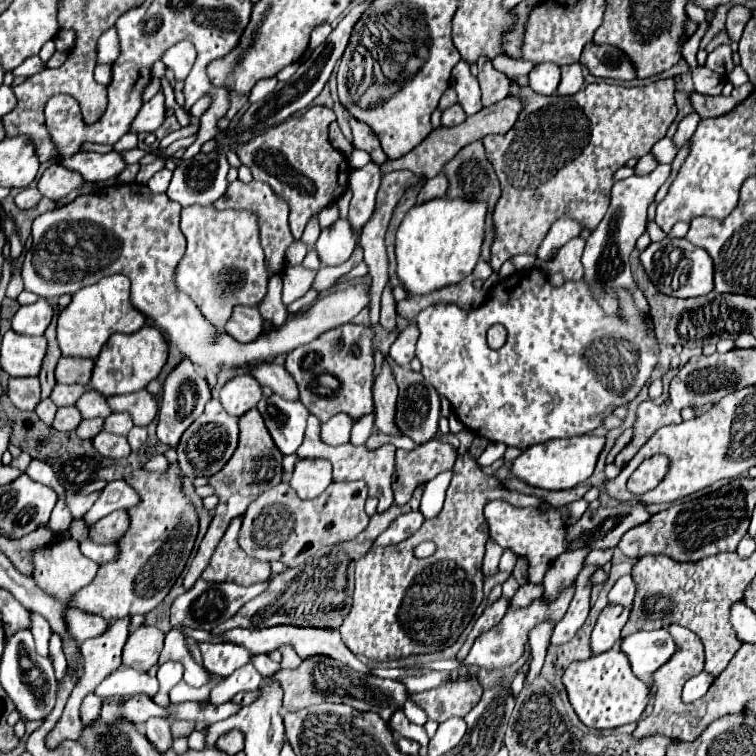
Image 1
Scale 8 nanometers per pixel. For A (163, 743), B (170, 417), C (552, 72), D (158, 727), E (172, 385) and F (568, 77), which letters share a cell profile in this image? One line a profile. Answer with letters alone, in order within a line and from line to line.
A D
B E
C
F

